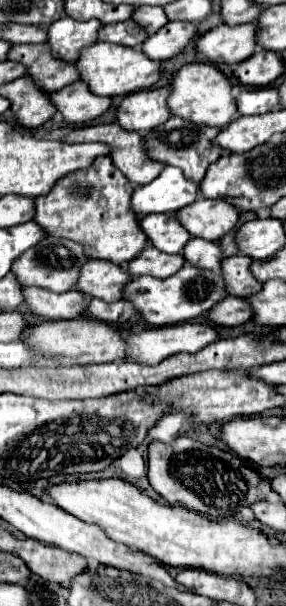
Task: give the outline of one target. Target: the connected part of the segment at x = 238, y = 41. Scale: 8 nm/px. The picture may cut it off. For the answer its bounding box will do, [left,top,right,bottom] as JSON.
[196,24,258,64]

